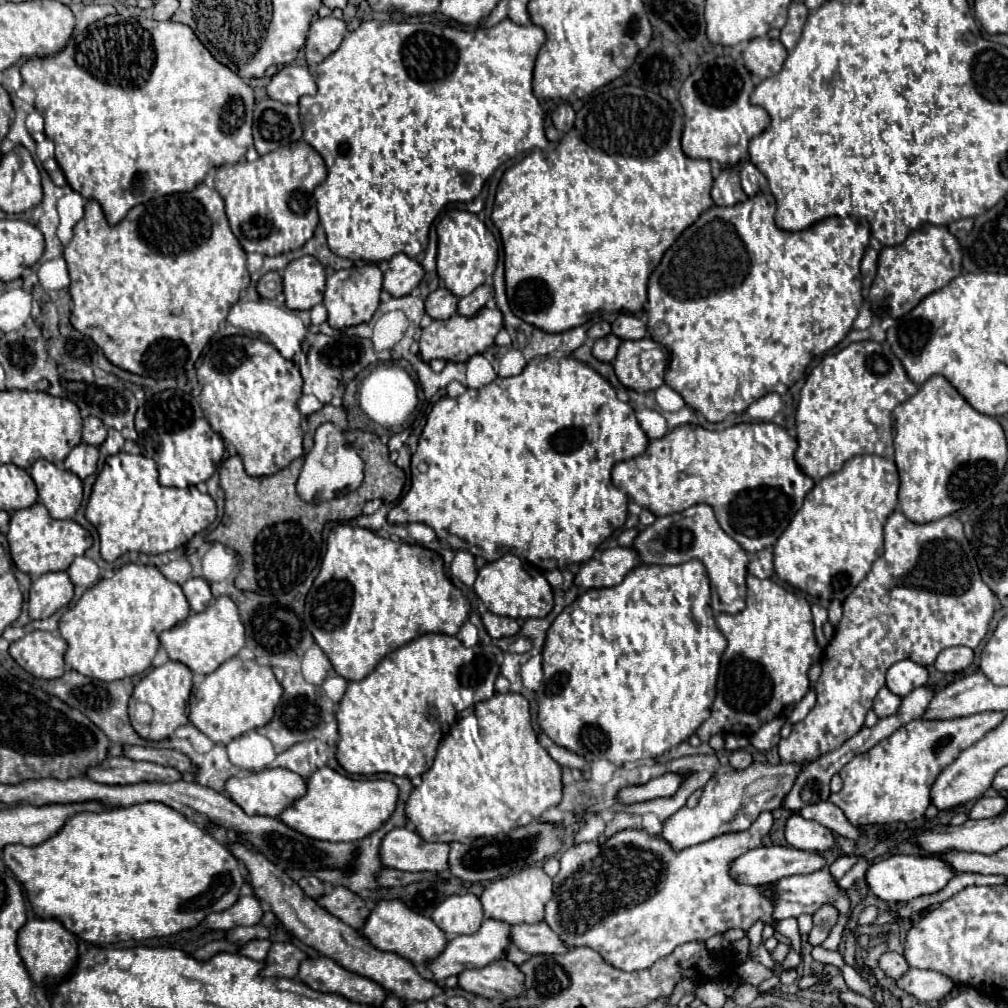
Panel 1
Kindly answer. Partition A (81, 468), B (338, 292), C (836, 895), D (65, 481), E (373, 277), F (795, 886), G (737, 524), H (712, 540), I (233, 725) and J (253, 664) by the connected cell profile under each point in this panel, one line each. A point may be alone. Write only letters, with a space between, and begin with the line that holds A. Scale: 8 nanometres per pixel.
A
B E
C F
D
G
H
I J

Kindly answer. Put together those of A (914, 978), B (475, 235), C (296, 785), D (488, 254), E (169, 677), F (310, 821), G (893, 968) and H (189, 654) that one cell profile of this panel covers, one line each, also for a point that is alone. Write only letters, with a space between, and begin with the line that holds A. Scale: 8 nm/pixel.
A
B D
C
E
F
G
H

